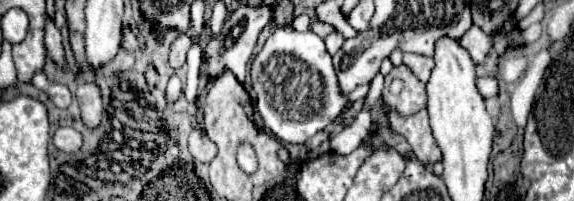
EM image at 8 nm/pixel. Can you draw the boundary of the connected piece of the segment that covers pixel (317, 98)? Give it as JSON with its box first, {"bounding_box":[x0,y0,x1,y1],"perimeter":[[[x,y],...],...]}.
{"bounding_box":[251,26,351,144],"perimeter":[[[289,26],[273,30],[251,62],[251,82],[255,92],[253,104],[263,126],[275,138],[289,144],[305,144],[317,132],[343,118],[351,108],[349,98],[339,88],[331,54],[311,30],[297,32]]]}

